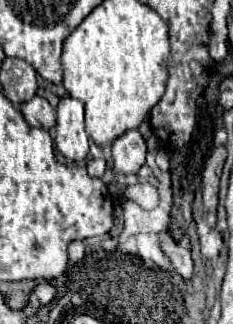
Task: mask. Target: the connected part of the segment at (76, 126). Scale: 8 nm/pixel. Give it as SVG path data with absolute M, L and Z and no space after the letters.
M65 96L57 106L55 146L69 160L83 164L89 154L89 138L83 128L83 102Z

